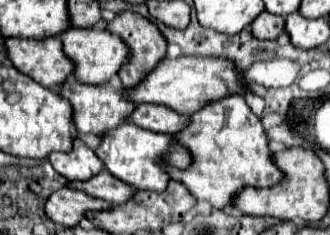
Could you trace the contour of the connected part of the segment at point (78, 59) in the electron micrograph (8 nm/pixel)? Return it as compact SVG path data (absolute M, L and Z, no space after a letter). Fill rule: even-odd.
M69 27L69 31L65 31L65 35L59 35L63 41L63 51L69 59L73 59L73 77L79 83L89 83L89 85L97 85L97 83L107 83L121 67L121 63L127 61L129 57L129 49L127 45L115 35L109 33L107 29L101 27L87 27L87 29L77 29L77 27Z

